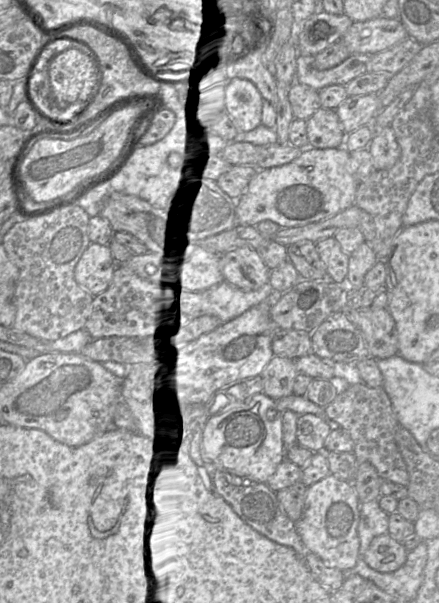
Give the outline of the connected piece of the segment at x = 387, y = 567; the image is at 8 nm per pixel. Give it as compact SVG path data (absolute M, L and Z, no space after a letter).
M386 533L373 538L362 558L372 569L381 573L390 573L406 562L407 554L408 551L403 543Z

